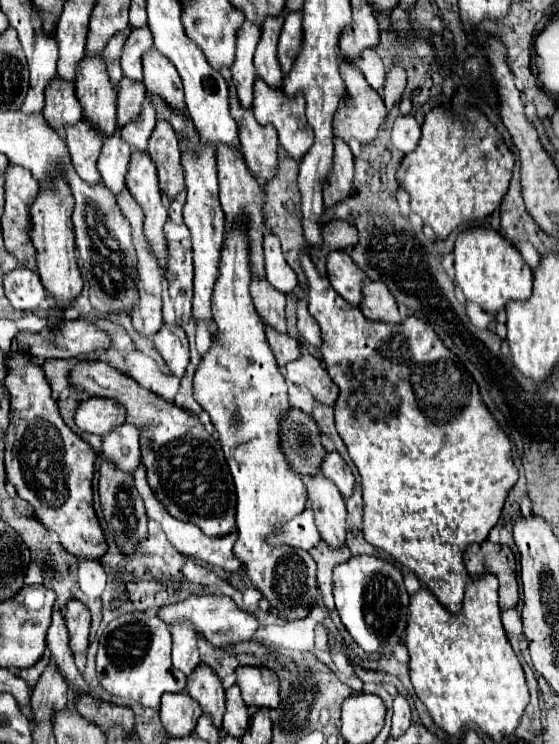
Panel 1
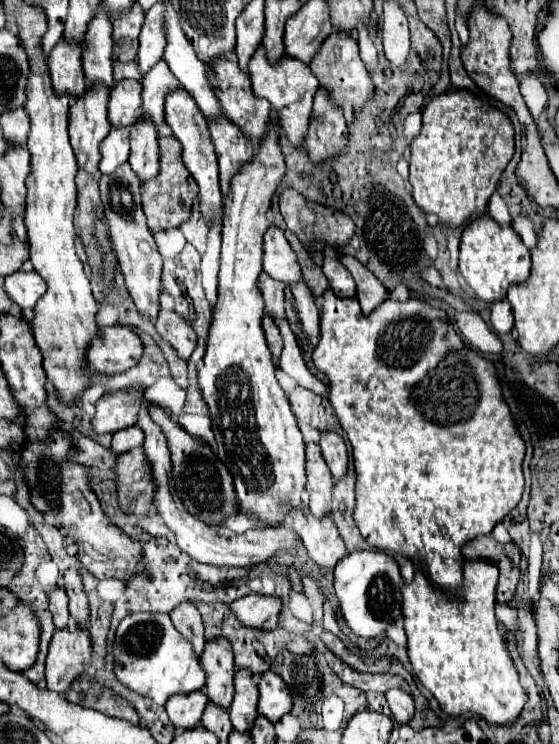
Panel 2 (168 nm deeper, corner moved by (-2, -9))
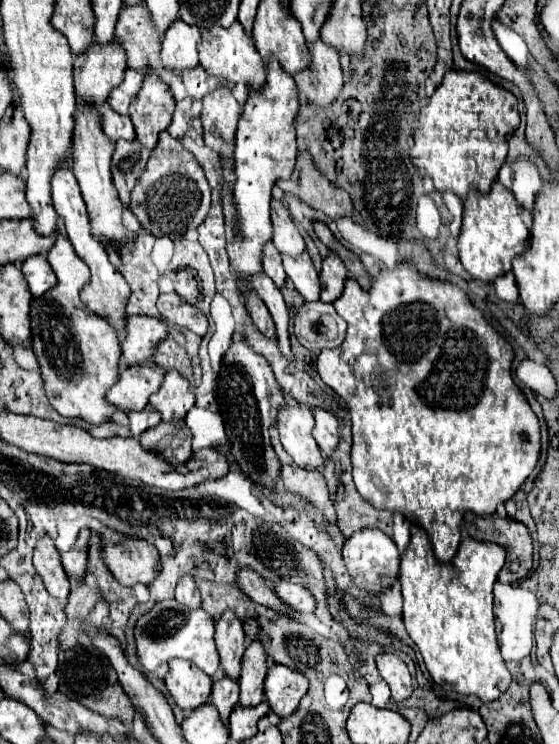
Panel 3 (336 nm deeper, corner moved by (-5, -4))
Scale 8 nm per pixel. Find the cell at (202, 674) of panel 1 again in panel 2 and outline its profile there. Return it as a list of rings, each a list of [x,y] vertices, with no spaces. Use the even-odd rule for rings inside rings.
[[[224,638],[206,642],[206,648],[200,656],[202,670],[206,672],[206,696],[216,706],[224,710],[230,708],[234,694],[234,658],[232,648]]]

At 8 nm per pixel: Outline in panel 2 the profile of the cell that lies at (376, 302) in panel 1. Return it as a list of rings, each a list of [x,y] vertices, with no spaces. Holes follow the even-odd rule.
[[[342,256],[340,258],[342,264],[348,268],[348,272],[354,276],[356,280],[356,298],[362,306],[362,312],[364,314],[370,314],[372,310],[376,310],[390,294],[388,290],[382,286],[382,282],[366,268],[362,266],[356,258],[350,258],[350,256]]]

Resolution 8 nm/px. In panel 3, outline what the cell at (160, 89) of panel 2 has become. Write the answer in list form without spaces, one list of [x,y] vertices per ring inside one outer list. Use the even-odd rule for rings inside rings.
[[[177,19],[163,37],[161,59],[167,69],[173,69],[181,75],[183,69],[191,69],[199,63],[199,43],[201,31],[195,25],[187,25],[185,21]]]

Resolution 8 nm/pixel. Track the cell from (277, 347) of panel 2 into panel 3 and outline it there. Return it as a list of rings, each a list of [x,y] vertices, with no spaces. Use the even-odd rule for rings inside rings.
[[[249,293],[249,301],[245,301],[245,307],[253,319],[253,323],[257,325],[257,329],[265,335],[265,337],[275,337],[275,323],[265,307],[265,303],[257,297],[257,293]]]

